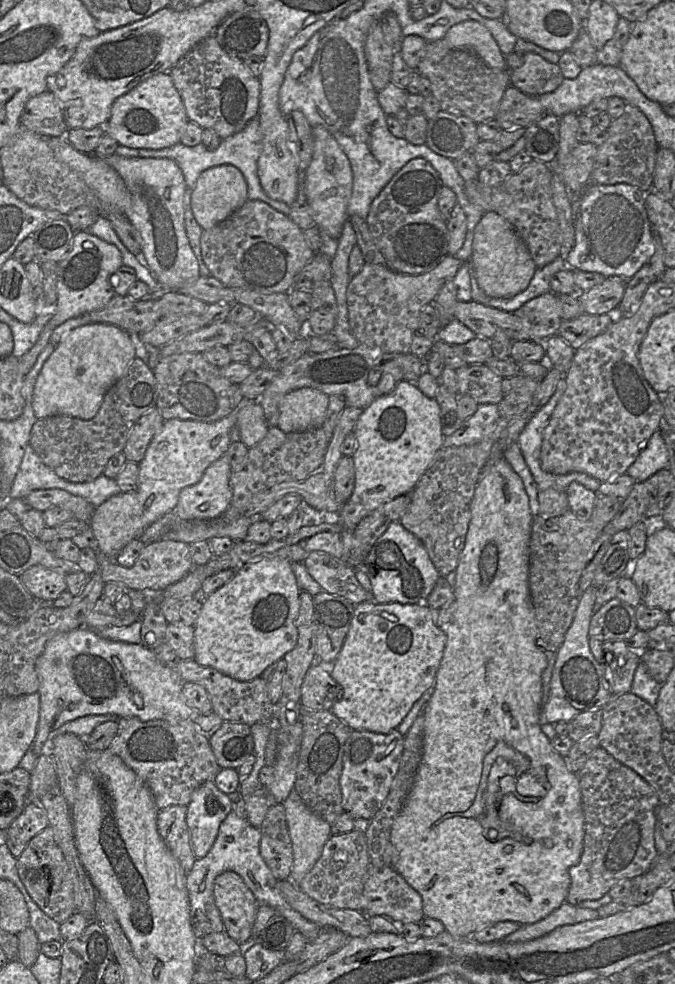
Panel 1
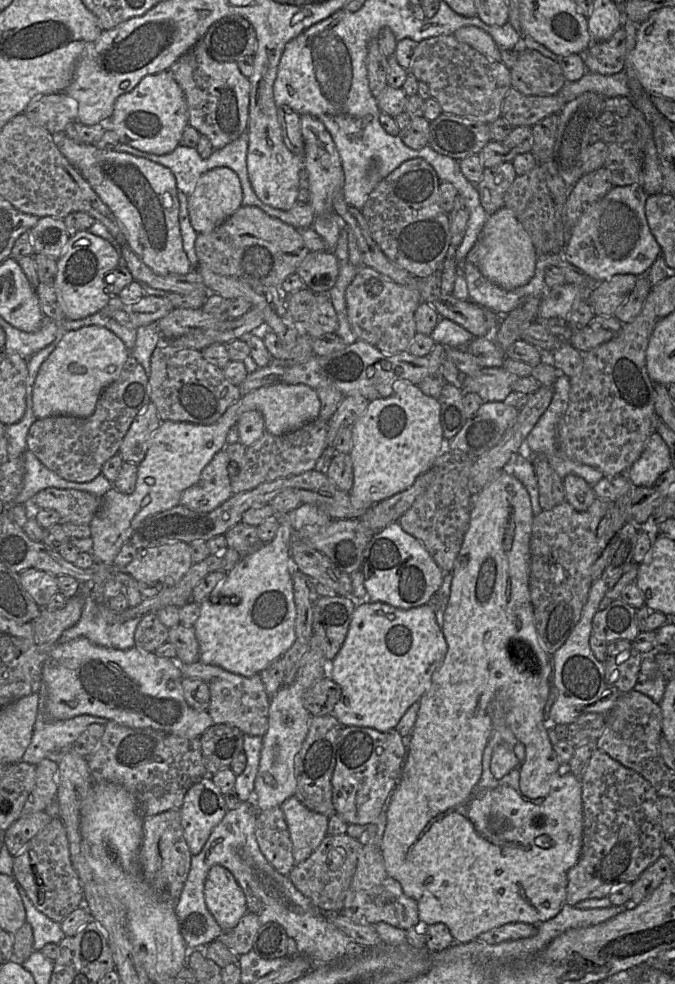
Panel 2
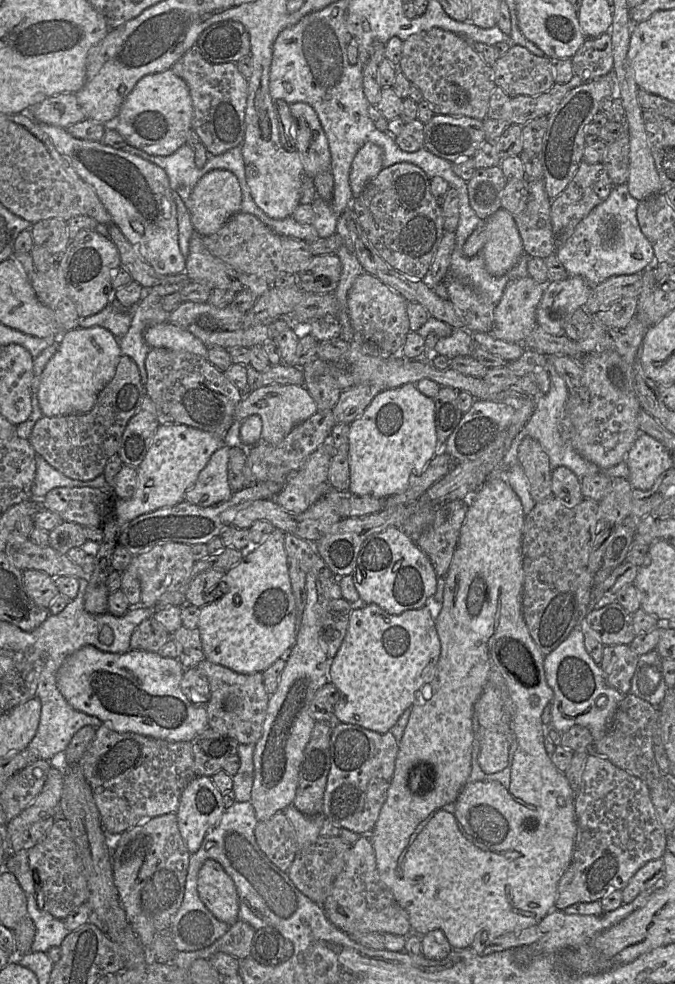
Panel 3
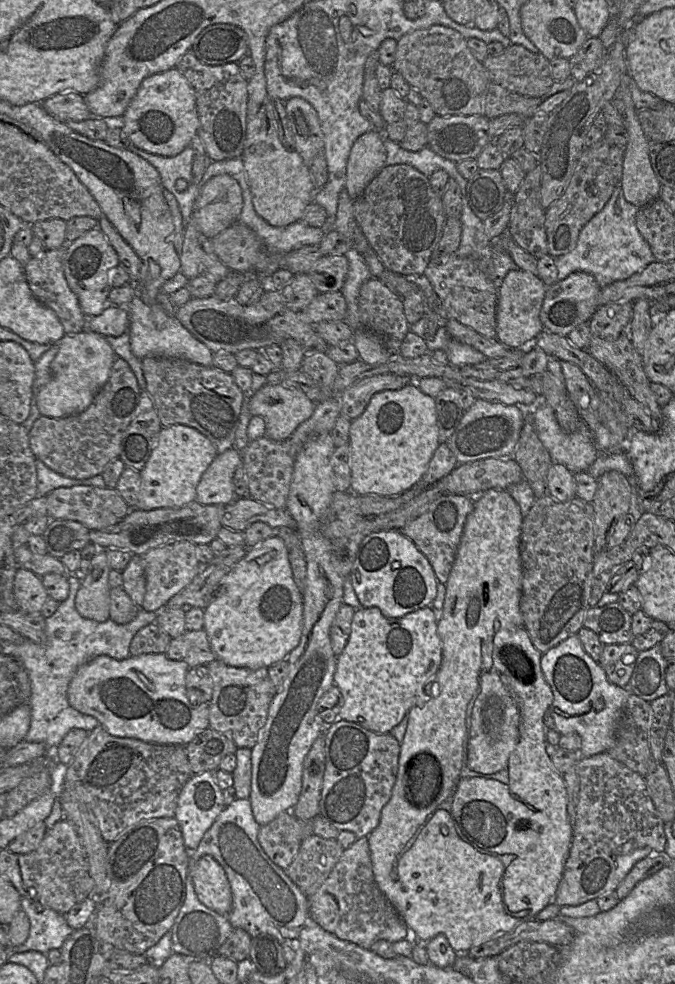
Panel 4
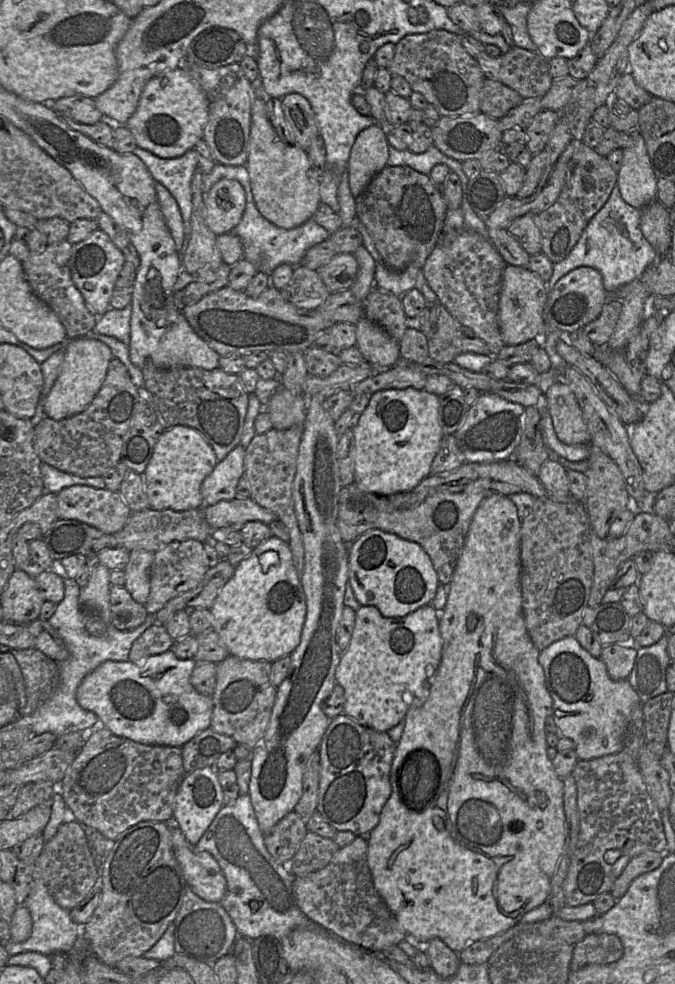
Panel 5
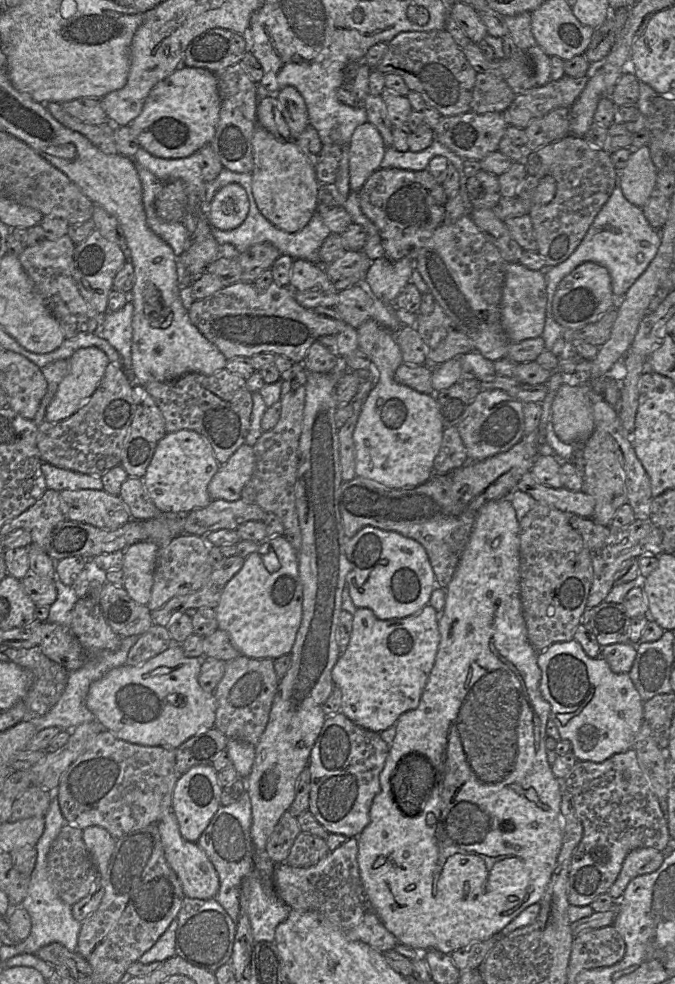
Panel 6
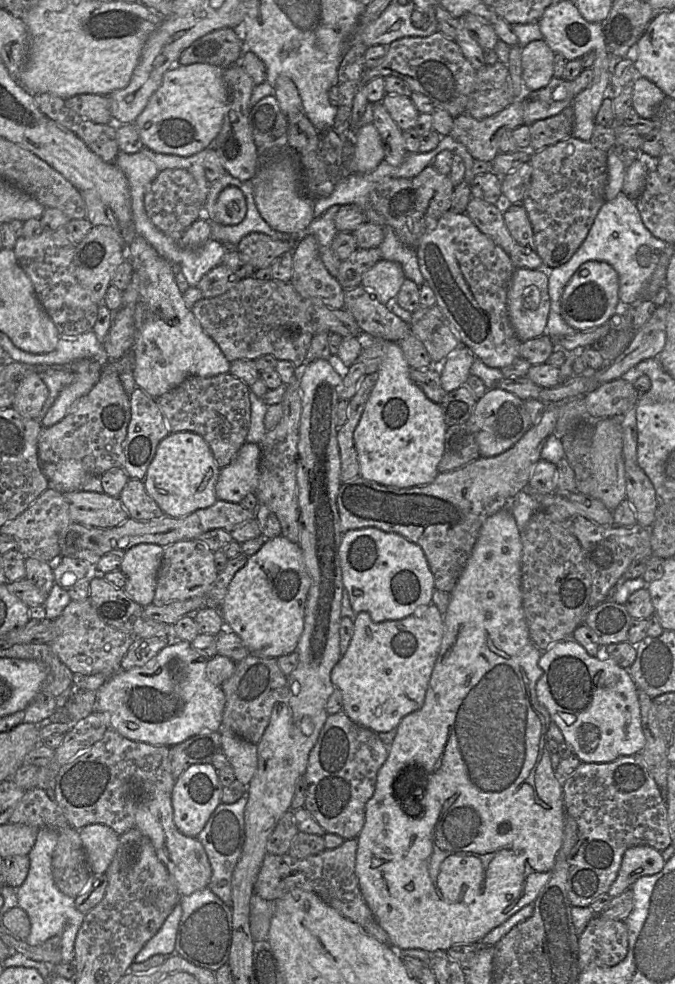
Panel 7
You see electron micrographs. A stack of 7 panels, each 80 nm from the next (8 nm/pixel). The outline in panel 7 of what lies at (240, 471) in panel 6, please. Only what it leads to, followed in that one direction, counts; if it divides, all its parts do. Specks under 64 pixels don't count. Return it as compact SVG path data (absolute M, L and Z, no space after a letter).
M244 443L235 460L227 467L220 469L215 492L218 500L240 503L249 493L255 493L260 476L261 450L258 444Z

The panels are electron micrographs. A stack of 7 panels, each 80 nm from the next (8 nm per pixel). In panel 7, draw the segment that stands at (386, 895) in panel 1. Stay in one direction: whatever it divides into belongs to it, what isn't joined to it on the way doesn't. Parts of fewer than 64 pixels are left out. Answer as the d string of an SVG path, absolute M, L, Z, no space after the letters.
M349 839L333 850L325 849L304 859L293 858L288 853L267 853L254 884L254 894L263 900L276 901L294 889L312 892L342 916L360 926L369 936L383 944L390 944L388 934L377 922L361 893L356 875L356 851L357 839Z

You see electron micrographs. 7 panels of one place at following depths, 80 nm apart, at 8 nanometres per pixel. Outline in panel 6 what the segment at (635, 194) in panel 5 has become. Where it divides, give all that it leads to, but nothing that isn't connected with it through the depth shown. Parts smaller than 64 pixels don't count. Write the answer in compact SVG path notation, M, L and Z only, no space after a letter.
M643 146L634 149L626 167L618 171L617 185L631 204L642 208L656 188L657 172L648 146Z

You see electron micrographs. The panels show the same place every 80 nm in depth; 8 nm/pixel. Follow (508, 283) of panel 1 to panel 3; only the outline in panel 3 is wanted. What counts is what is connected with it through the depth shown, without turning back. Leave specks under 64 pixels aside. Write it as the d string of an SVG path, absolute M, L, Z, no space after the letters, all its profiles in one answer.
M501 208L483 222L487 223L488 231L488 241L482 250L486 270L493 276L503 276L525 255L514 216Z

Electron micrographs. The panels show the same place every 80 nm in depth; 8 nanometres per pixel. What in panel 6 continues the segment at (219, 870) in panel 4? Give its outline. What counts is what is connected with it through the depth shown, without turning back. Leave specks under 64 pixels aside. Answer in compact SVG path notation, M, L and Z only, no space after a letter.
M172 811L167 813L156 825L166 861L179 879L183 895L203 900L214 898L219 890L219 877L205 852L197 843L189 842L182 837L177 819Z

